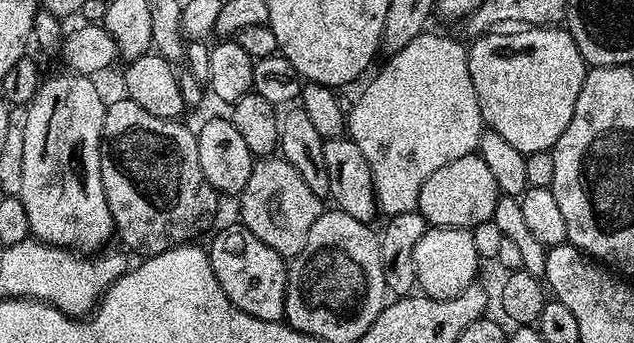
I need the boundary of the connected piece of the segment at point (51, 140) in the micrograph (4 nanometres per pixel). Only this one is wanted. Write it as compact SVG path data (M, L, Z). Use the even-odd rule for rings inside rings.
M65 73L66 75L54 75L51 79L43 78L38 86L38 91L34 98L25 108L26 120L22 123L22 172L18 175L18 183L22 188L16 191L17 198L22 200L24 209L28 212L28 225L30 234L33 238L42 243L51 243L53 247L67 247L69 251L79 253L98 253L103 250L102 247L109 241L110 235L115 234L112 213L108 209L108 201L104 197L104 181L100 177L100 149L102 148L102 130L104 129L104 117L106 116L107 100L102 99L98 92L98 87L93 78L88 75L75 73Z

